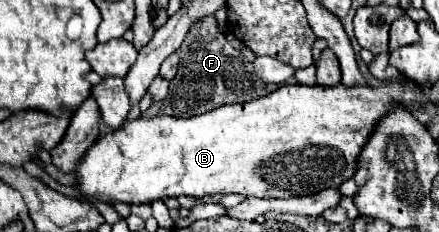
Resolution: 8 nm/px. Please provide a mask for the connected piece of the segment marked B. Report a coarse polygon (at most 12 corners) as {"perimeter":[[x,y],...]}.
{"perimeter":[[401,82],[283,84],[137,118],[77,166],[95,200],[337,188]]}

